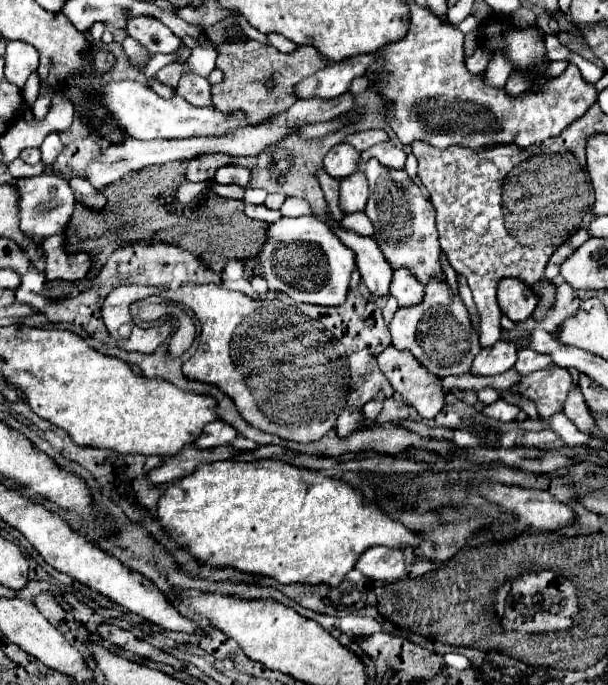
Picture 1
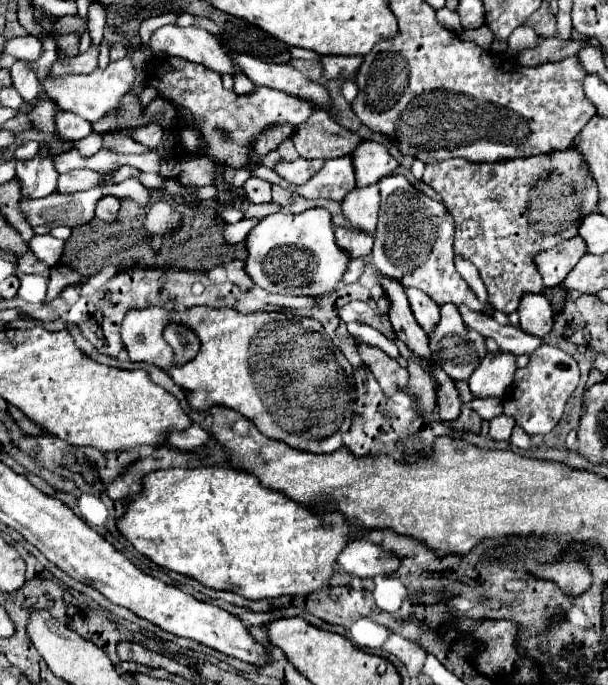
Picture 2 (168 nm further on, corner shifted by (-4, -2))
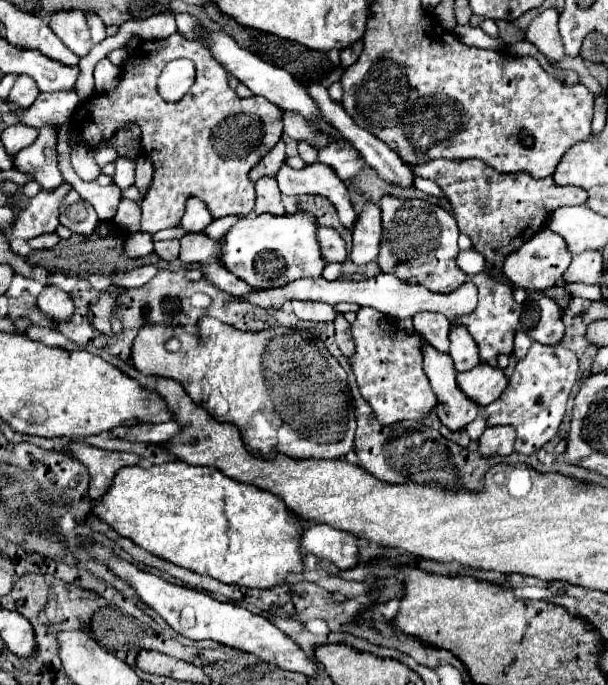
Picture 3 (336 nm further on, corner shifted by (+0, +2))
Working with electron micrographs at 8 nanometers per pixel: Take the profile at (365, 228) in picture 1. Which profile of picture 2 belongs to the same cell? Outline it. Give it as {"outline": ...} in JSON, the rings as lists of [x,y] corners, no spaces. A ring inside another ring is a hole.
{"outline":[[[336,227],[334,229],[336,235],[336,243],[340,249],[344,249],[350,259],[358,259],[358,257],[366,257],[372,251],[372,243],[374,237],[366,235],[362,231],[352,231],[352,229],[344,229],[344,227]]]}

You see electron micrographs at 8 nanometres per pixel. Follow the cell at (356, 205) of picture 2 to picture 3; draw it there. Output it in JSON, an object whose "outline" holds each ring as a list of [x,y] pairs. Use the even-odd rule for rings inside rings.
{"outline":[[[370,199],[362,205],[356,223],[352,227],[354,247],[350,259],[354,265],[366,265],[376,261],[378,257],[378,243],[382,237],[382,221],[380,221],[380,207]]]}

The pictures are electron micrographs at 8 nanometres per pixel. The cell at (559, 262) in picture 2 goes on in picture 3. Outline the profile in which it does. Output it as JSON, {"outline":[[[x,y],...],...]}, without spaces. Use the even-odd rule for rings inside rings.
{"outline":[[[544,227],[534,237],[530,237],[518,251],[514,251],[514,253],[510,253],[506,257],[502,271],[518,287],[548,289],[548,287],[554,287],[562,279],[562,275],[568,269],[570,261],[572,261],[572,255],[570,255],[570,251],[566,247],[566,241],[558,233]]]}

